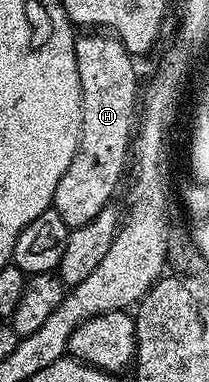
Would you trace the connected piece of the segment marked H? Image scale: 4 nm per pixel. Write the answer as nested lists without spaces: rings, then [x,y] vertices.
[[[81,33],[76,36],[75,61],[81,90],[81,132],[79,145],[67,173],[55,185],[52,210],[63,217],[71,229],[87,225],[110,204],[121,173],[131,157],[131,138],[135,133],[135,110],[139,105],[134,56],[112,33]]]

